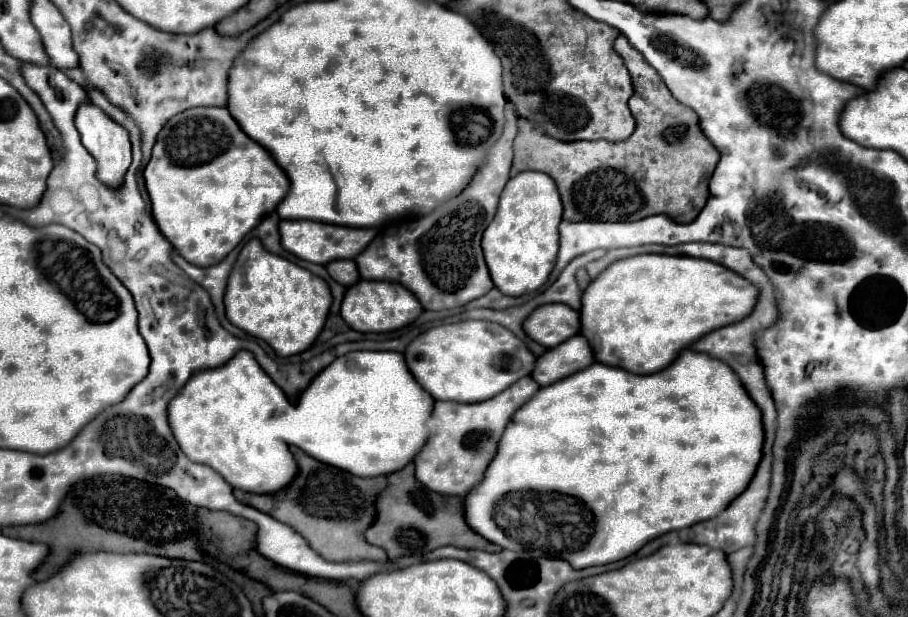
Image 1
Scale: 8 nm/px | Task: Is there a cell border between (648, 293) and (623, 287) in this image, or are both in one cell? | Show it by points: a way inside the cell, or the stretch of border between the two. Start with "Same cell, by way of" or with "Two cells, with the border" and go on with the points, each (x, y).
Same cell, by way of (635, 286)

